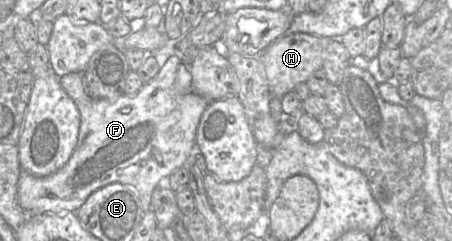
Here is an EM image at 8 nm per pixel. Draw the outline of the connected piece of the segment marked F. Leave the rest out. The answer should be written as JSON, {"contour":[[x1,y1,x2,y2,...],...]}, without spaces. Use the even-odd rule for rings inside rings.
{"contour":[[175,55,171,56,166,61,166,63,160,68,158,74,149,82,144,83,140,91,133,97,121,95,114,100,96,100,91,98,86,93,83,86,83,74,81,72,74,72,61,77,60,84,62,88,75,102,80,113,80,131,78,136,78,142,68,162,55,173,45,177,38,177,26,171,21,171,18,181,18,200,22,209,28,215,43,213,63,214,69,212,77,212,93,192,108,184,118,182,127,186,131,186,136,191,136,195,138,196,141,202,143,212,151,210,151,198,154,189,160,184,166,184,166,179,169,177,169,175,171,175,175,170,182,167,186,163,188,157,191,155,191,151,195,144,196,131,200,118,209,103,211,103,192,91,191,82,191,73,187,70,185,64,180,60,180,58]]}

